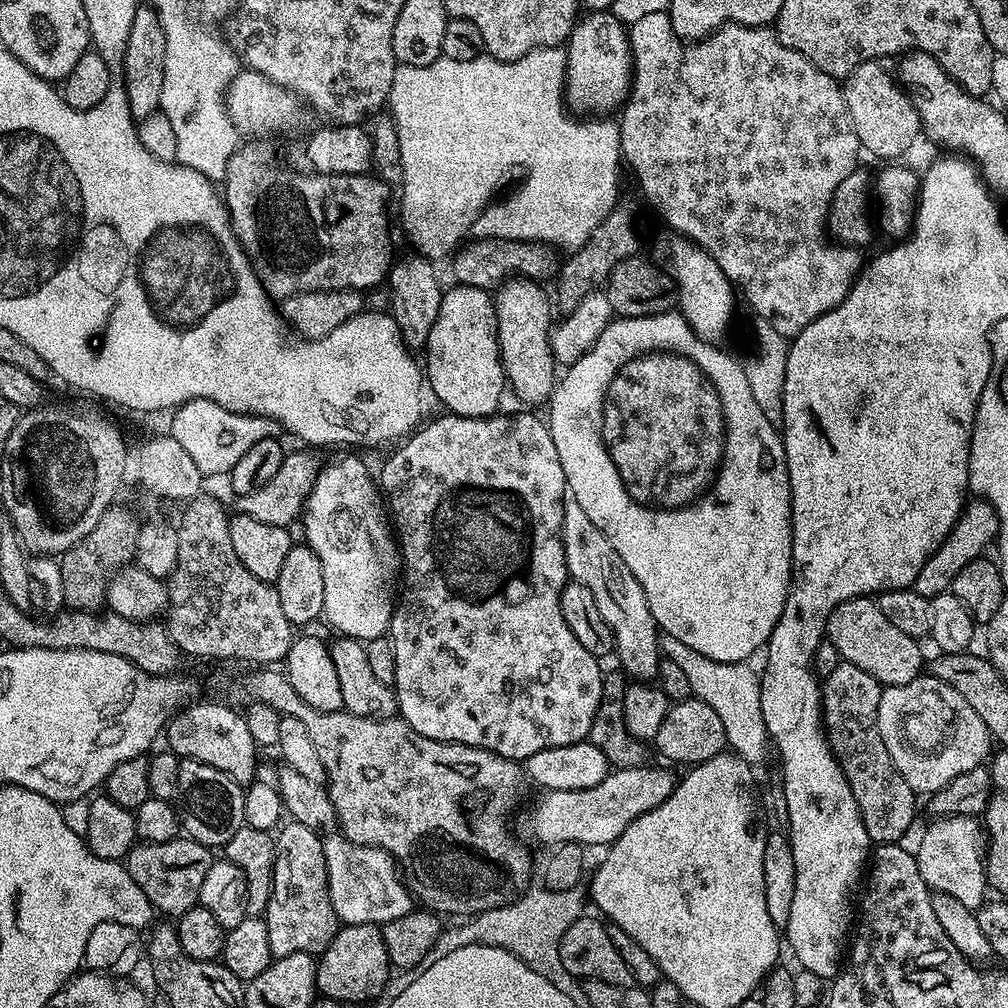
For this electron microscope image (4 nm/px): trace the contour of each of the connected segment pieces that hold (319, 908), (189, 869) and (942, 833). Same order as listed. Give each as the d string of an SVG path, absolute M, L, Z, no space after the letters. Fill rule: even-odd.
M295 822L275 833L276 857L274 858L274 882L270 902L263 919L266 934L270 934L270 950L273 957L289 956L299 952L319 954L329 946L342 925L330 906L324 842L321 833Z
M177 838L170 842L132 845L126 857L126 867L130 878L138 882L138 890L146 894L157 913L165 912L168 918L178 918L186 910L197 907L200 902L202 881L214 863L213 849L206 844L199 844L191 838Z
M945 816L933 819L931 822L933 824L925 830L920 845L914 848L918 870L922 874L922 878L928 883L928 887L933 893L950 894L950 898L958 898L958 902L962 902L962 906L973 910L979 908L986 900L984 892L989 891L988 879L984 873L986 833L981 821L974 816Z

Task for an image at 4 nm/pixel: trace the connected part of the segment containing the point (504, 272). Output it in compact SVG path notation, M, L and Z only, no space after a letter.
M473 239L468 243L465 243L450 260L452 272L456 275L454 278L456 284L496 290L504 281L513 279L513 277L548 282L548 279L552 275L553 279L562 268L561 253L551 244L485 239Z

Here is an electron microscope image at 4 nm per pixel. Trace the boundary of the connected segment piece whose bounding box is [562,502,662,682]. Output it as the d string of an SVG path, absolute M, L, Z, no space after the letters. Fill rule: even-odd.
M568 502L565 503L562 518L562 542L569 577L575 583L586 586L590 594L594 594L598 611L612 627L616 639L616 652L618 657L620 656L619 667L623 675L636 682L655 681L660 675L661 633L658 631L656 620L652 617L642 586L634 578L634 574L630 574L626 562L622 562L610 538L606 538L606 534L602 534L602 530L598 530L598 526L590 522L590 517L586 514L586 510L582 510L582 506Z

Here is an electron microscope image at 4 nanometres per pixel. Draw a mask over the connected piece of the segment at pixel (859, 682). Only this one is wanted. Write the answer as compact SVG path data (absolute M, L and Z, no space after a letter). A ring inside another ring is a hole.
M843 662L837 663L837 668L829 674L828 677L823 677L822 680L822 703L824 706L824 731L828 733L828 745L832 747L832 753L836 755L837 762L842 766L842 770L846 774L846 778L850 782L850 790L854 794L854 798L858 802L858 810L862 814L862 822L866 826L866 834L869 841L873 845L878 844L895 844L903 841L904 835L908 832L908 827L912 824L912 819L916 816L916 800L918 800L917 793L913 792L911 786L906 782L906 778L902 778L902 774L894 766L894 762L890 758L890 750L886 750L886 742L882 742L882 734L878 730L878 702L880 701L880 694L882 685L876 681L870 674L866 674L866 670L858 670L858 666L853 664L845 664Z

